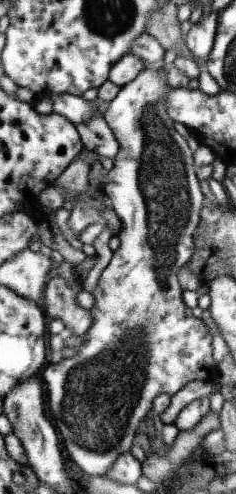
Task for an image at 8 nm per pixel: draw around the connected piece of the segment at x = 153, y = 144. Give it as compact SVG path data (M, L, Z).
M163 63L156 65L146 65L146 69L140 71L140 73L129 83L121 86L120 91L108 102L107 109L104 113L104 119L113 131L115 138L120 144L118 153L113 159L113 167L105 174L102 179L102 188L104 194L111 198L113 203L113 210L118 215L120 221L120 231L117 236L120 238L120 248L115 251L110 261L110 264L100 275L98 279L98 285L92 295L96 303L94 307L90 309L90 314L94 317L94 323L92 327L82 336L82 342L80 350L76 355L69 357L68 359L61 360L58 363L49 363L42 368L40 372L42 375L42 382L44 387L48 391L48 407L50 407L50 415L52 415L52 422L58 429L58 433L62 435L62 443L70 455L70 459L76 463L77 468L80 471L87 473L88 475L102 475L110 469L110 466L116 461L119 455L122 455L125 451L129 451L133 446L133 442L136 440L136 429L142 424L142 419L147 417L153 409L153 399L161 394L167 394L168 396L174 396L178 391L181 391L189 382L198 380L202 381L213 381L218 378L219 370L215 361L213 360L213 347L212 338L209 329L204 325L202 320L193 317L192 310L190 307L186 307L182 299L182 293L184 289L181 287L178 281L178 271L184 264L188 264L188 261L192 256L195 255L195 244L194 233L199 225L201 218L200 210L206 197L201 190L198 178L196 178L196 171L194 170L194 158L193 153L188 144L186 138L176 131L175 121L168 115L166 98L169 91L173 87L167 82L164 74L161 70Z

